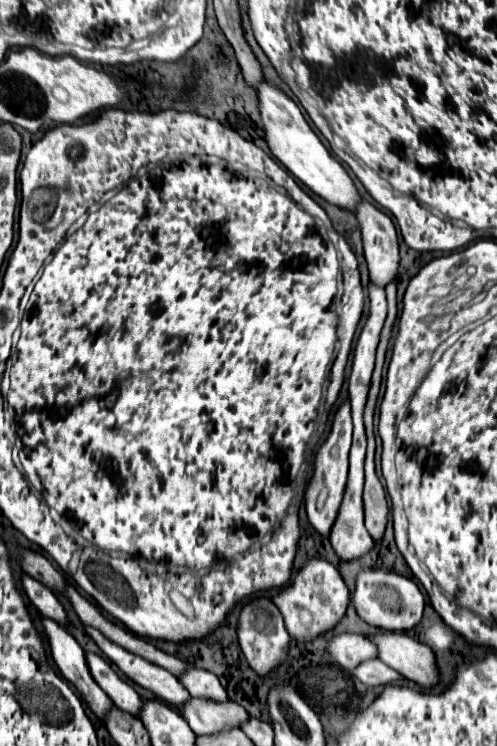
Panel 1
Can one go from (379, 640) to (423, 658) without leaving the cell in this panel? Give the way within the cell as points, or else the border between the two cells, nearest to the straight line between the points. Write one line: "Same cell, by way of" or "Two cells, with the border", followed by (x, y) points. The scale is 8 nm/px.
Same cell, by way of (401, 652)

